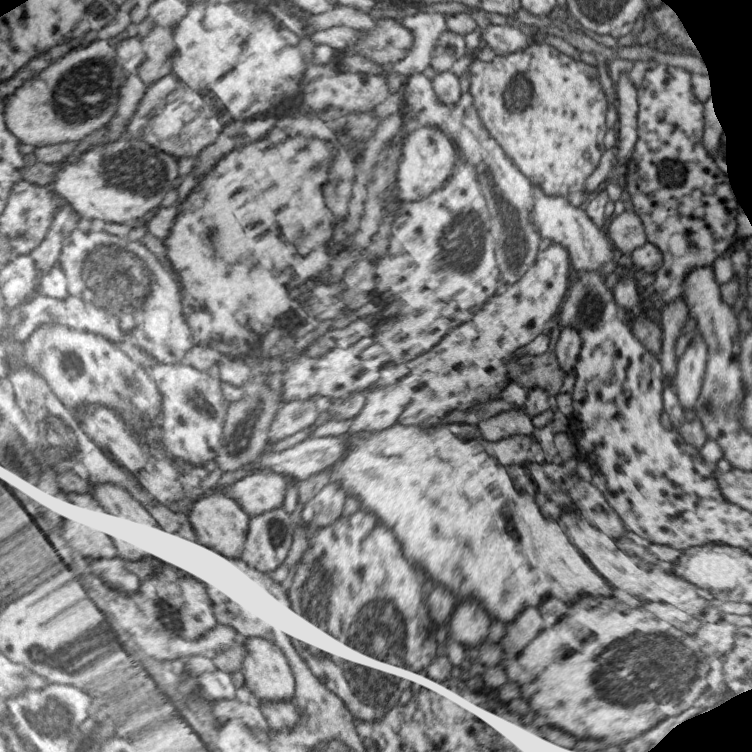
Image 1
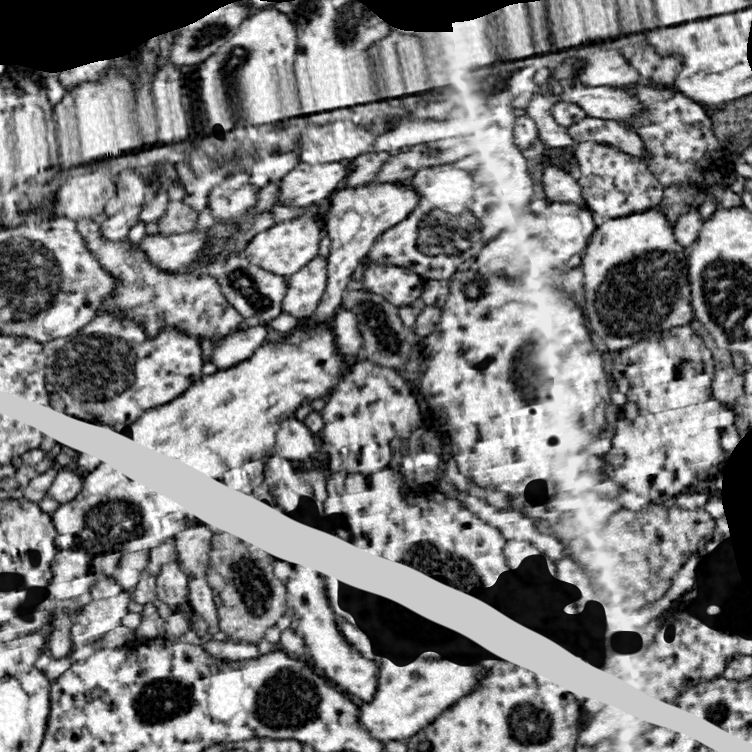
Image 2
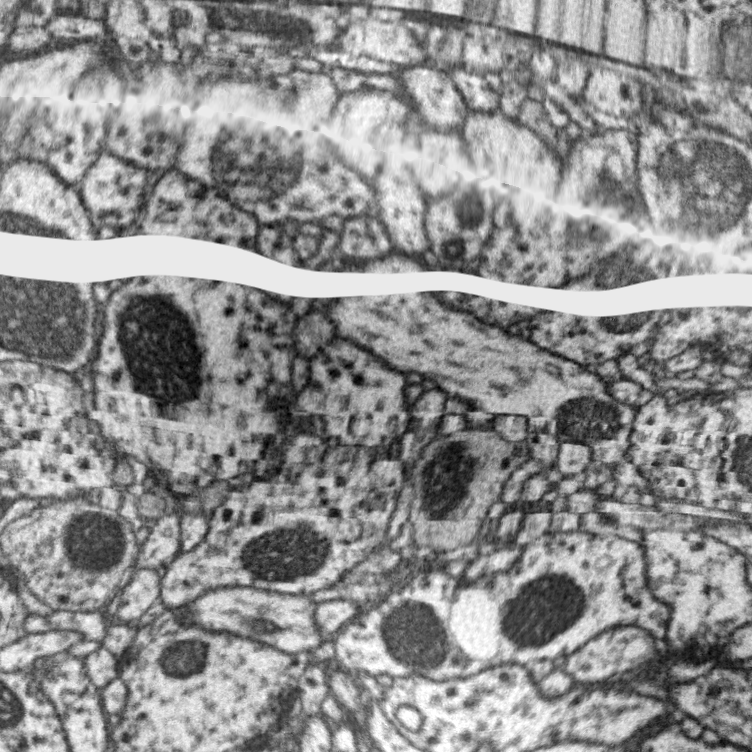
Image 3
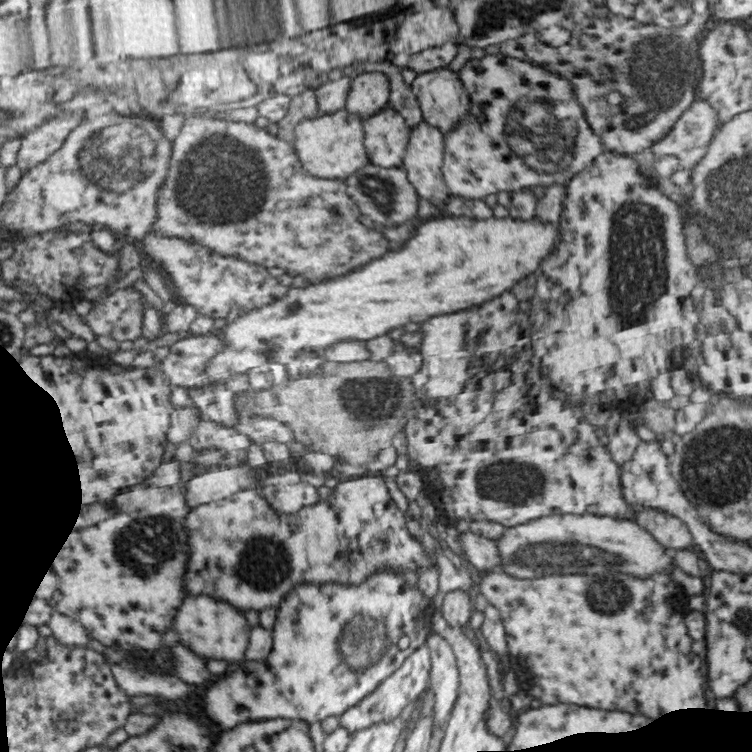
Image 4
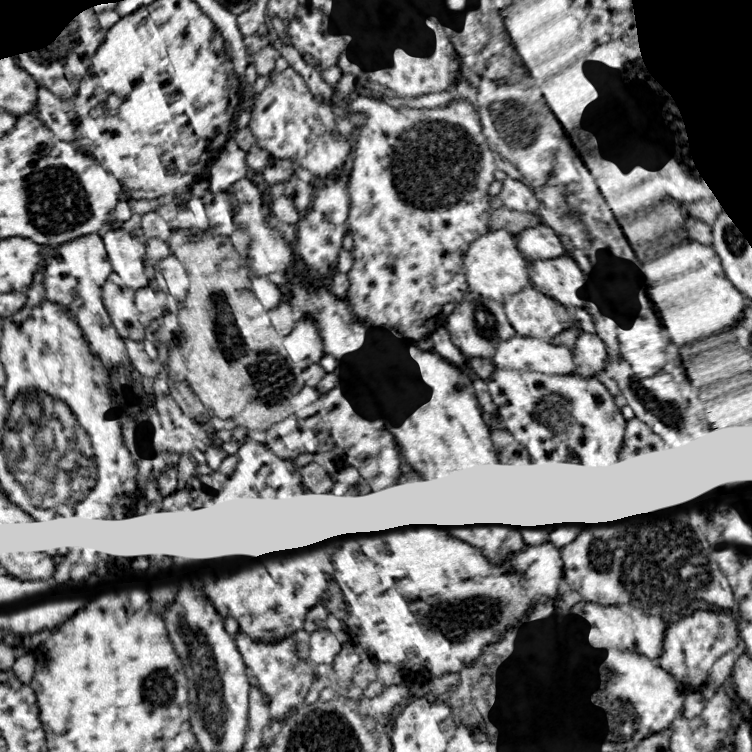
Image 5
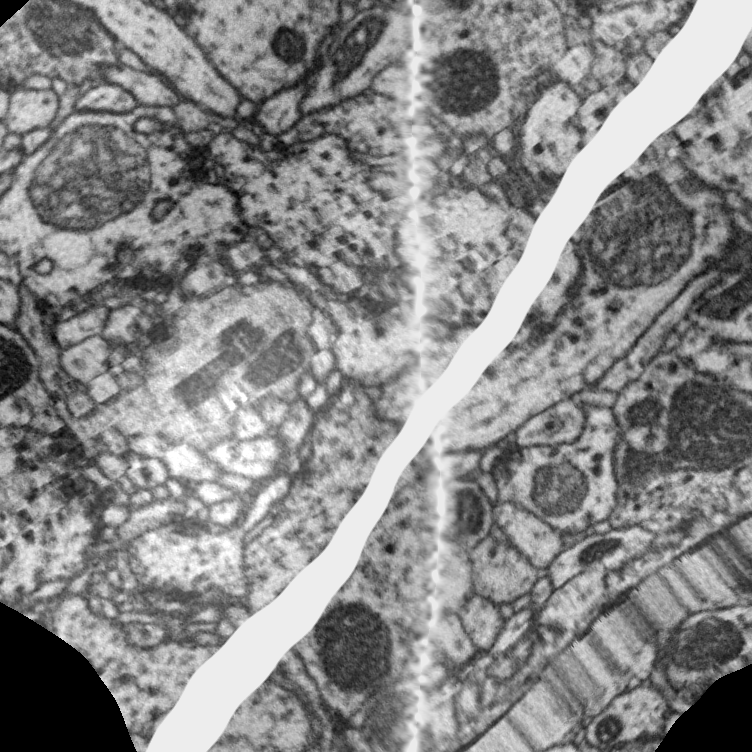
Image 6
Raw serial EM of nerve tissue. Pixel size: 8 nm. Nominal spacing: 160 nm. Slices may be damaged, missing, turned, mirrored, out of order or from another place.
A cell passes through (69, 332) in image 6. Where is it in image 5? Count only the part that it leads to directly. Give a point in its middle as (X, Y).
(117, 301)

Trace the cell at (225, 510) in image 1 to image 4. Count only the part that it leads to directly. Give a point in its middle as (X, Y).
(386, 137)

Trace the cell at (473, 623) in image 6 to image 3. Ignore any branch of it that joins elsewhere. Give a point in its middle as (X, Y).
(437, 99)

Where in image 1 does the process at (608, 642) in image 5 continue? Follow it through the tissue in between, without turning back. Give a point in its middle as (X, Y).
(104, 268)

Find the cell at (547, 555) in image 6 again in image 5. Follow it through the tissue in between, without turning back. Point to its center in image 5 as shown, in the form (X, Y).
(524, 355)

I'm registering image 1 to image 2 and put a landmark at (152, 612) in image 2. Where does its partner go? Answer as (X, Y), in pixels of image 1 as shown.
(555, 458)

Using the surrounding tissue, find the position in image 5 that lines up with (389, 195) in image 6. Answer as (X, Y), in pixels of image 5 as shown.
(309, 580)

